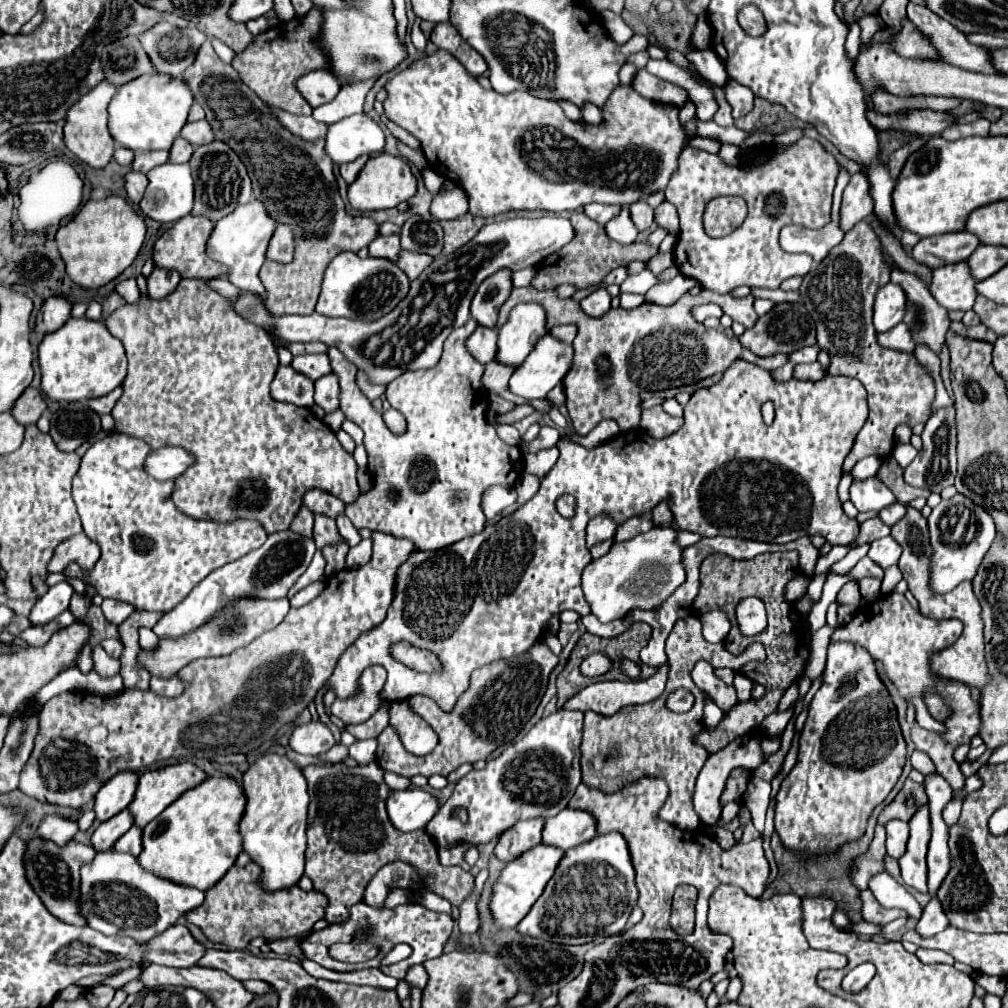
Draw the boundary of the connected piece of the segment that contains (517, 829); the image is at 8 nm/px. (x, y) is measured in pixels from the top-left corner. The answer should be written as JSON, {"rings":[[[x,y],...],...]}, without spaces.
{"rings":[[[543,818],[515,822],[509,830],[505,830],[505,834],[501,834],[499,844],[495,848],[495,856],[503,862],[511,862],[525,850],[541,844],[541,830]]]}

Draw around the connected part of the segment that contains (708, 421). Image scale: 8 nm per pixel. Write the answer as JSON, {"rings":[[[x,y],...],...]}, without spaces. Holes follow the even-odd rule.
{"rings":[[[737,360],[721,378],[721,382],[713,384],[711,388],[701,388],[697,390],[689,404],[684,407],[684,424],[671,436],[667,438],[661,438],[661,440],[655,440],[651,438],[645,430],[637,428],[637,430],[629,430],[629,432],[621,432],[617,436],[613,436],[611,440],[603,442],[601,446],[597,448],[583,448],[575,442],[567,442],[567,440],[561,440],[557,444],[561,456],[557,460],[557,464],[549,470],[549,474],[541,480],[541,488],[539,492],[529,500],[525,502],[521,508],[517,508],[513,514],[509,514],[507,518],[501,518],[497,524],[487,524],[485,530],[481,534],[475,534],[475,536],[469,536],[453,546],[447,546],[445,550],[435,550],[435,552],[417,552],[413,554],[413,558],[409,558],[409,562],[405,562],[405,566],[401,566],[401,570],[397,572],[397,582],[399,586],[395,586],[395,598],[389,606],[389,614],[387,618],[381,622],[381,626],[375,626],[373,630],[361,634],[361,638],[357,638],[357,642],[353,646],[349,646],[349,650],[345,650],[345,654],[339,658],[337,662],[337,670],[333,672],[333,676],[327,680],[329,682],[329,688],[337,692],[337,698],[347,698],[347,696],[353,696],[357,692],[357,680],[361,676],[361,672],[369,666],[369,664],[381,664],[385,670],[387,670],[387,682],[381,690],[381,698],[387,700],[387,702],[399,702],[399,700],[407,700],[409,696],[413,694],[425,694],[429,698],[433,698],[437,702],[437,696],[439,696],[439,708],[445,710],[445,712],[451,712],[455,708],[455,702],[459,700],[459,696],[469,688],[469,676],[475,668],[481,668],[481,666],[487,666],[495,660],[509,660],[509,658],[515,658],[515,656],[521,656],[525,654],[533,644],[537,644],[543,634],[545,634],[545,628],[547,628],[547,622],[551,616],[563,612],[563,610],[575,610],[577,614],[585,616],[591,612],[585,596],[583,596],[583,590],[581,590],[581,572],[583,568],[591,562],[591,554],[589,554],[589,548],[585,544],[585,526],[589,524],[589,520],[597,514],[613,514],[613,518],[617,518],[617,522],[625,522],[627,518],[631,516],[639,516],[643,512],[649,512],[653,510],[661,500],[669,500],[671,504],[671,512],[673,512],[673,518],[675,522],[681,526],[681,530],[689,530],[689,532],[697,532],[701,536],[739,536],[739,538],[747,538],[747,540],[759,540],[759,542],[769,542],[769,544],[787,544],[791,540],[797,540],[799,536],[815,536],[821,535],[831,546],[849,546],[853,545],[857,535],[860,531],[860,524],[856,519],[847,518],[843,508],[841,508],[841,502],[837,498],[837,486],[839,486],[839,480],[841,480],[841,466],[843,466],[843,460],[845,460],[845,454],[849,454],[851,446],[853,446],[853,440],[857,436],[857,432],[861,430],[861,426],[865,424],[867,420],[867,392],[863,388],[863,384],[857,380],[857,378],[849,378],[849,376],[825,376],[821,382],[799,382],[799,380],[789,380],[789,382],[777,382],[769,372],[765,370],[759,370],[757,366],[753,364],[747,364],[743,360]],[[767,400],[773,400],[773,406],[775,406],[775,420],[773,424],[765,424],[761,420],[761,406],[767,402]],[[561,494],[573,494],[577,498],[577,514],[573,518],[563,518],[557,510],[555,510],[555,500],[561,496]],[[397,640],[409,640],[411,644],[419,646],[419,648],[427,648],[431,652],[435,652],[437,656],[441,656],[441,662],[443,662],[443,672],[441,674],[419,674],[419,672],[413,672],[411,668],[399,664],[397,660],[393,660],[389,656],[389,646]]]}

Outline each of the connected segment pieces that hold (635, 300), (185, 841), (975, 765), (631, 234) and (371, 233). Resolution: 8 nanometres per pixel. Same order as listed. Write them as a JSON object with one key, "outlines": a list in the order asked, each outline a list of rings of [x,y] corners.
{"outlines":[[[[622,293],[620,295],[620,307],[633,309],[645,302],[645,296],[641,294]]],[[[211,776],[201,786],[187,790],[143,828],[143,852],[139,862],[153,874],[175,884],[209,890],[235,864],[243,850],[239,822],[245,812],[243,786],[231,776]]],[[[987,749],[982,756],[971,762],[963,762],[960,764],[960,769],[963,772],[965,777],[969,777],[979,770],[979,768],[986,764],[994,750]]],[[[621,206],[621,212],[617,216],[611,218],[611,222],[605,226],[609,238],[613,238],[619,244],[631,244],[635,242],[639,230],[635,228],[631,214],[629,214],[629,206]]],[[[205,40],[201,50],[197,52],[195,62],[183,72],[185,82],[189,82],[189,88],[193,90],[195,100],[203,106],[207,114],[207,122],[213,126],[213,132],[219,140],[227,142],[237,154],[243,158],[249,176],[253,180],[253,192],[261,202],[265,202],[265,208],[277,222],[285,222],[293,226],[293,232],[297,234],[297,250],[291,264],[279,264],[273,260],[265,260],[265,264],[259,270],[259,280],[263,282],[267,296],[269,296],[269,312],[275,316],[285,314],[313,314],[315,304],[321,292],[321,280],[327,264],[341,252],[357,252],[365,246],[369,246],[379,236],[379,224],[373,218],[365,216],[351,216],[345,210],[345,204],[339,196],[337,180],[333,174],[333,160],[325,152],[325,140],[317,142],[301,142],[301,138],[293,138],[285,128],[279,126],[275,120],[271,108],[257,98],[237,76],[231,64],[223,64],[219,56],[215,54],[211,40]]]]}

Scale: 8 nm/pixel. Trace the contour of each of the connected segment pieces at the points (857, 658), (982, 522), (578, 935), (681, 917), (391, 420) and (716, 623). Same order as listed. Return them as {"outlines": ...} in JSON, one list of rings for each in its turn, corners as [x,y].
{"outlines":[[[[831,642],[823,684],[809,704],[809,714],[799,736],[799,756],[793,770],[783,778],[775,804],[775,830],[783,844],[805,854],[825,854],[865,834],[867,820],[895,788],[907,762],[895,704],[881,682],[871,654],[853,642]]],[[[955,494],[949,500],[941,500],[941,504],[933,508],[927,520],[933,546],[931,586],[935,592],[943,594],[953,590],[963,580],[973,580],[983,556],[987,554],[995,538],[995,524],[985,508],[977,506],[963,494]]],[[[619,832],[599,834],[565,852],[555,876],[517,930],[563,944],[599,942],[601,938],[623,932],[631,910],[637,906],[637,898],[639,890],[635,886],[635,868],[627,840]]],[[[679,886],[673,896],[673,912],[671,912],[671,928],[677,934],[691,934],[695,926],[695,900],[697,890],[693,886]]],[[[389,408],[387,412],[383,412],[383,420],[387,424],[387,428],[393,434],[403,434],[405,432],[405,418],[401,412],[397,412],[395,408]]],[[[721,610],[705,612],[699,616],[699,620],[703,624],[703,638],[707,642],[723,642],[731,630],[731,622]]]]}

